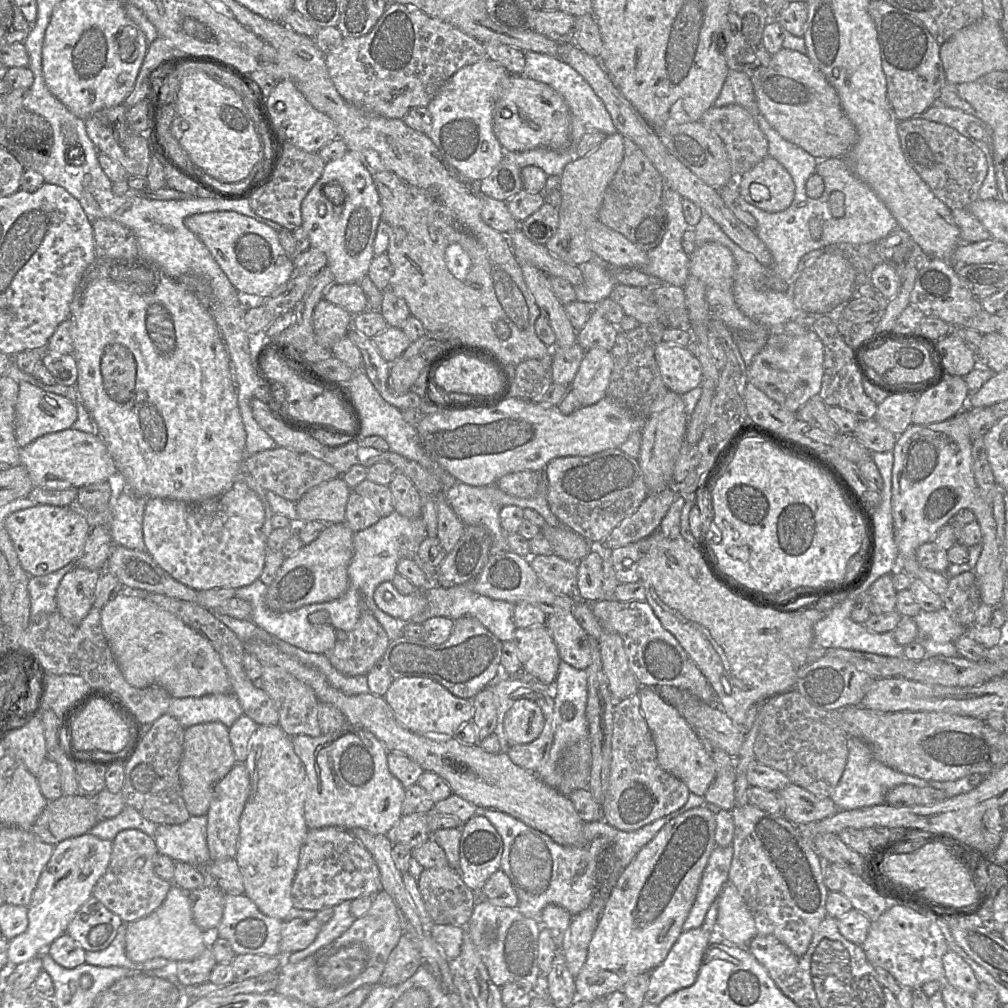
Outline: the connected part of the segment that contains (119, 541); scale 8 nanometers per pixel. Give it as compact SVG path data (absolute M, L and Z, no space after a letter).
M129 491L119 496L112 495L107 510L101 513L88 512L78 504L73 504L72 507L85 517L91 528L105 526L114 544L145 551L143 518L146 503L145 496Z

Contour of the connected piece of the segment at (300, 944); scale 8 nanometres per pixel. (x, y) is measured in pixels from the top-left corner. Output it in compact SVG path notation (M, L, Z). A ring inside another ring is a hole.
M316 918L283 921L280 942L282 958L308 947L316 939L322 925Z

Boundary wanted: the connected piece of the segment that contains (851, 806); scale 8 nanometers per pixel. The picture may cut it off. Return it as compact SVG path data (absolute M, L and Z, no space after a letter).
M849 736L847 747L848 758L845 769L830 796L839 811L852 811L885 804L887 792L899 785L912 785L916 788L931 786L931 781L898 772L879 762L869 745L859 738Z

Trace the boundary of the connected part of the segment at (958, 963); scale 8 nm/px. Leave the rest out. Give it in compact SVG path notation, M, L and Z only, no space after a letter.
M949 950L943 957L946 982L970 995L975 995L978 979L971 967L955 952Z

